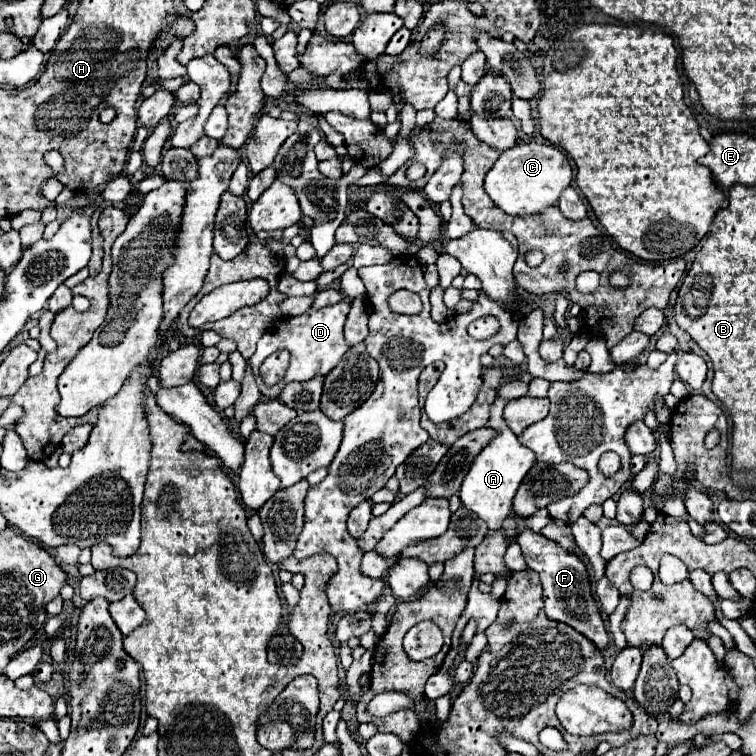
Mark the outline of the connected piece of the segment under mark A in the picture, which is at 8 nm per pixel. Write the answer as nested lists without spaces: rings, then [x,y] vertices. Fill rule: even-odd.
[[[500,397],[494,401],[494,405],[490,409],[490,425],[494,429],[498,429],[498,437],[494,437],[494,441],[490,441],[490,445],[480,451],[480,455],[474,459],[474,463],[472,463],[472,467],[470,467],[470,471],[464,477],[462,487],[460,487],[460,499],[462,499],[464,507],[474,511],[478,517],[482,517],[488,523],[488,529],[502,527],[502,521],[512,511],[512,499],[514,499],[522,479],[536,463],[534,453],[528,447],[524,447],[516,439],[516,435],[508,429],[508,425],[500,419],[504,405],[506,403]]]

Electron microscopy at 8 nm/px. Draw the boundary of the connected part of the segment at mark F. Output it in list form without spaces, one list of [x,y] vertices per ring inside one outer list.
[[[530,529],[520,531],[516,541],[522,547],[522,555],[526,559],[526,565],[540,573],[542,587],[544,587],[544,611],[546,611],[546,615],[554,621],[562,621],[562,623],[574,627],[576,631],[586,635],[590,641],[594,641],[594,645],[598,649],[604,649],[610,641],[610,635],[608,635],[608,629],[604,627],[600,611],[594,603],[588,571],[586,571],[582,559],[574,553],[566,553],[558,543],[554,543],[554,541],[546,539],[544,535],[534,533]]]

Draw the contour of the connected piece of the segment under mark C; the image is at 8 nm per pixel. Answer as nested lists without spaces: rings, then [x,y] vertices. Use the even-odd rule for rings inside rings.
[[[518,143],[508,151],[500,153],[498,161],[486,175],[484,189],[490,199],[508,215],[524,217],[524,215],[538,215],[548,207],[556,207],[562,191],[572,181],[572,167],[566,155],[544,143]]]

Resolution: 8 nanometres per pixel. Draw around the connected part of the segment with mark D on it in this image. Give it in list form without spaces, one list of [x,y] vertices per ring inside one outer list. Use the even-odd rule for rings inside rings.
[[[344,299],[336,305],[330,305],[326,309],[308,309],[306,313],[298,315],[298,317],[286,317],[286,319],[280,319],[276,321],[276,325],[272,325],[264,335],[262,339],[258,341],[258,349],[256,353],[248,359],[252,371],[258,371],[258,359],[266,359],[268,353],[276,351],[276,349],[288,349],[290,351],[290,367],[288,367],[288,373],[286,377],[274,385],[274,387],[266,387],[262,383],[262,379],[258,379],[256,375],[256,383],[258,383],[258,389],[260,393],[266,397],[266,399],[278,399],[280,391],[284,389],[286,383],[290,381],[310,381],[312,377],[316,375],[328,375],[342,359],[342,355],[348,351],[348,345],[344,343],[344,335],[342,335],[342,327],[344,327],[344,321],[346,321],[346,315],[348,315],[348,309],[350,309],[350,303]]]

